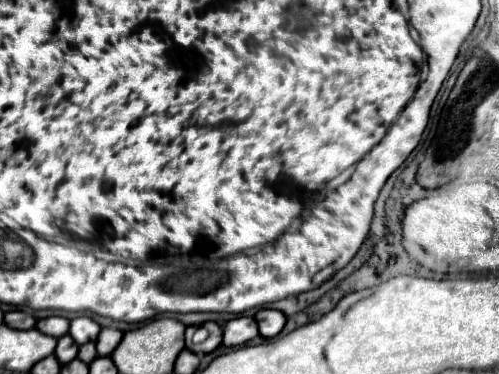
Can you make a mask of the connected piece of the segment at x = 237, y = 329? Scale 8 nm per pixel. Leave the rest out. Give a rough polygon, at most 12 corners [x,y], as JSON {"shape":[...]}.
{"shape":[[236,317],[224,327],[224,345],[240,347],[258,335],[252,317]]}

